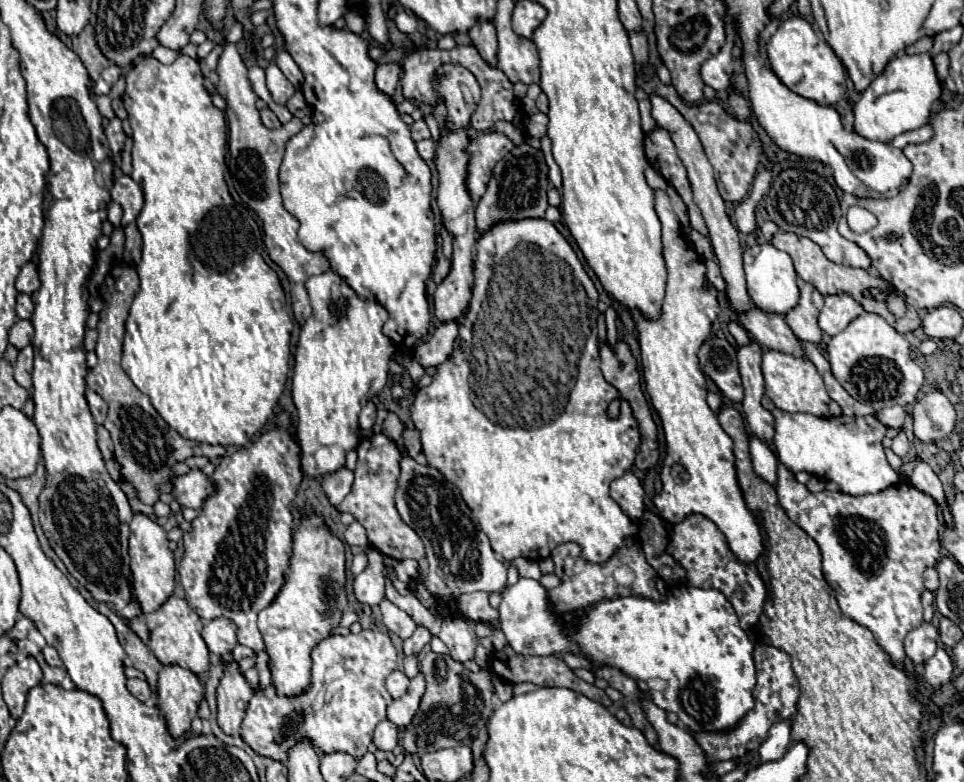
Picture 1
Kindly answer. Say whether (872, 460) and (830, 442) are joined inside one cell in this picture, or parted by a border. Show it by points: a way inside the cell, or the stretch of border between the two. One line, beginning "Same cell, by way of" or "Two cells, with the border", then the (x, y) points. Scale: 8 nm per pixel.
Same cell, by way of (851, 442)

